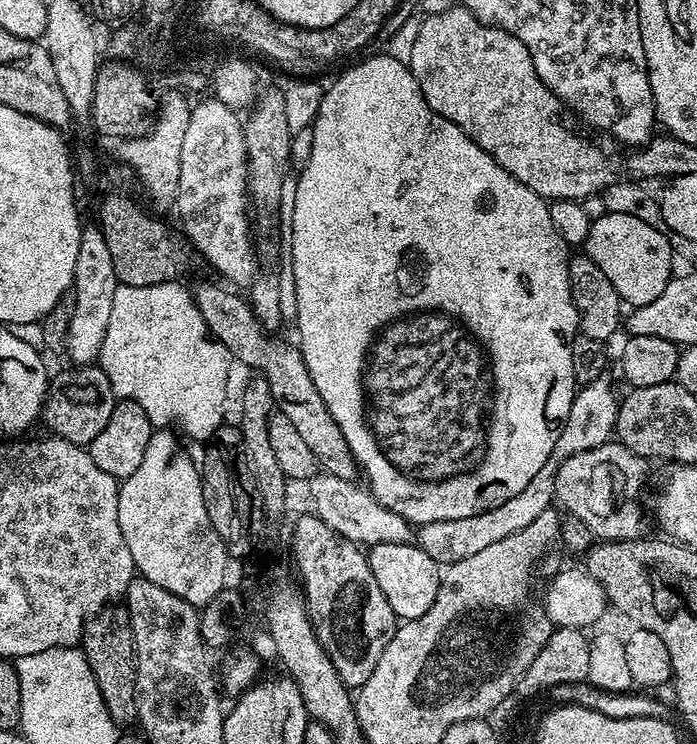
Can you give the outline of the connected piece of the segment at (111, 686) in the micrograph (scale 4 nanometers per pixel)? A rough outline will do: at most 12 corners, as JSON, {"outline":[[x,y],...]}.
{"outline":[[127,611],[84,624],[82,651],[120,726],[137,719],[135,642]]}

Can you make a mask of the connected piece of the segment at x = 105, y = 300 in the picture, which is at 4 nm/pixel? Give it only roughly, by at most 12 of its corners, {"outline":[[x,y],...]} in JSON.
{"outline":[[99,227],[74,262],[66,353],[96,364],[118,285]]}

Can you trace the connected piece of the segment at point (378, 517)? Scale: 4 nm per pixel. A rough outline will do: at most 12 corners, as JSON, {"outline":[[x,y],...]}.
{"outline":[[320,474],[314,514],[361,546],[411,544],[413,525],[367,487]]}

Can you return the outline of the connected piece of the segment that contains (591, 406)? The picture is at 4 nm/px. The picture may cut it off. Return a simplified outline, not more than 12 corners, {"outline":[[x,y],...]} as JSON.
{"outline":[[608,378],[577,391],[552,459],[494,510],[421,524],[418,547],[447,566],[553,507],[557,462],[611,441]]}

